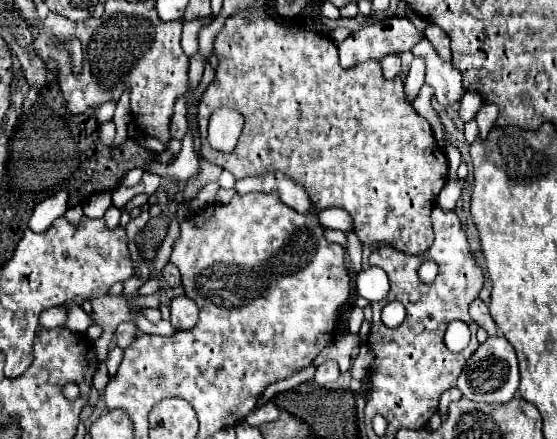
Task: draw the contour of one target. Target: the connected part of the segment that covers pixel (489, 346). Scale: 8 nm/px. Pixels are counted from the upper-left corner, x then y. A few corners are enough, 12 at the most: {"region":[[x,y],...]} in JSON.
{"region":[[492,336],[466,362],[458,388],[474,402],[508,402],[518,360]]}

